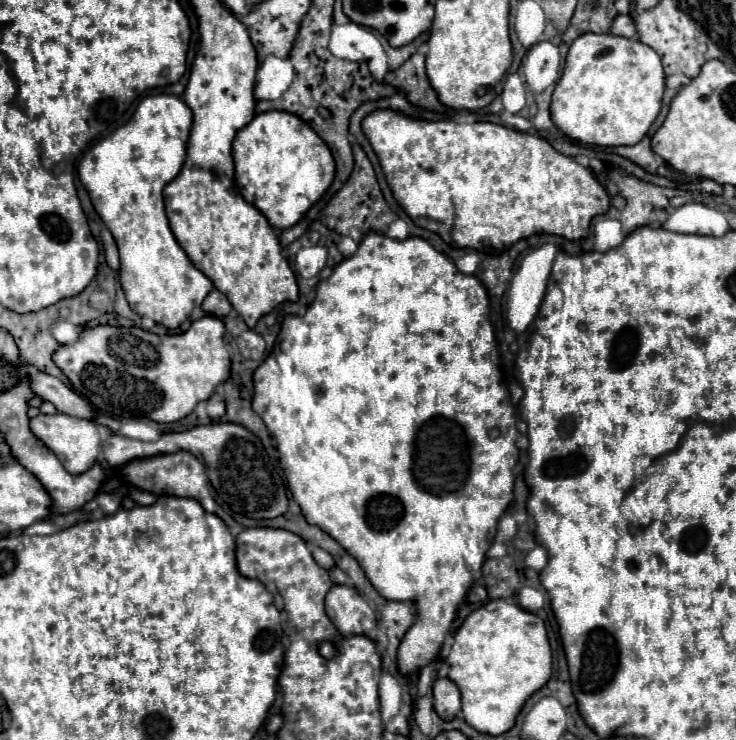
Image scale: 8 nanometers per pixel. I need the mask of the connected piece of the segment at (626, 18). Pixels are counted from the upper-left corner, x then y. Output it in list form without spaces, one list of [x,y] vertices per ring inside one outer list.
[[[618,15],[612,23],[610,33],[620,35],[620,37],[634,37],[636,35],[636,25],[634,25],[630,15]]]

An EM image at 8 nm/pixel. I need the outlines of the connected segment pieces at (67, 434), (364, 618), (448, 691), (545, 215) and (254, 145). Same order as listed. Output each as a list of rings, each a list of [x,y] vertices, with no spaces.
[[[64,413],[38,415],[30,421],[30,429],[40,441],[44,441],[44,445],[48,445],[48,449],[52,449],[56,453],[60,463],[72,475],[80,475],[84,471],[88,471],[100,457],[102,435],[100,435],[100,427],[94,425],[92,421],[70,417],[70,415],[64,415]]]
[[[334,585],[326,597],[326,615],[340,635],[364,635],[374,643],[378,641],[376,615],[356,589],[348,585]]]
[[[448,677],[434,681],[434,711],[446,721],[460,713],[460,691]]]
[[[376,109],[374,113],[366,115],[362,119],[362,131],[364,135],[368,137],[374,153],[378,155],[380,159],[380,165],[384,169],[384,175],[386,175],[386,181],[388,181],[388,187],[394,195],[394,199],[400,203],[400,207],[406,211],[406,215],[416,221],[418,227],[424,227],[424,229],[430,229],[434,233],[438,233],[448,245],[452,247],[458,247],[458,249],[508,249],[512,243],[520,241],[520,239],[526,239],[534,233],[550,233],[550,235],[560,235],[560,237],[566,237],[566,239],[580,239],[580,237],[586,237],[588,235],[588,227],[590,227],[590,221],[594,215],[598,213],[606,213],[608,211],[608,205],[610,205],[610,199],[604,191],[604,187],[592,177],[594,173],[582,165],[578,165],[576,161],[570,161],[570,157],[558,153],[548,141],[540,139],[540,137],[534,137],[534,135],[528,135],[528,133],[518,133],[510,127],[502,127],[502,125],[494,125],[493,122],[479,121],[474,118],[471,112],[454,112],[453,116],[441,121],[424,121],[422,119],[414,119],[414,117],[408,117],[408,115],[402,115],[402,111],[392,111],[392,109]]]
[[[286,111],[258,113],[236,133],[232,157],[240,195],[260,209],[276,229],[296,225],[330,187],[336,171],[328,145],[320,141],[306,121]]]

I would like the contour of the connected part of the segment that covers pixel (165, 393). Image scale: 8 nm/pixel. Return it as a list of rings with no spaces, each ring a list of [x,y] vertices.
[[[206,315],[192,323],[186,333],[180,335],[154,335],[140,327],[110,327],[100,325],[96,329],[84,329],[80,341],[74,345],[62,345],[54,353],[56,365],[72,381],[74,389],[88,399],[88,403],[100,411],[120,419],[128,417],[148,417],[156,423],[174,423],[190,415],[196,403],[206,401],[214,389],[230,377],[230,355],[224,345],[224,323],[218,317]]]

